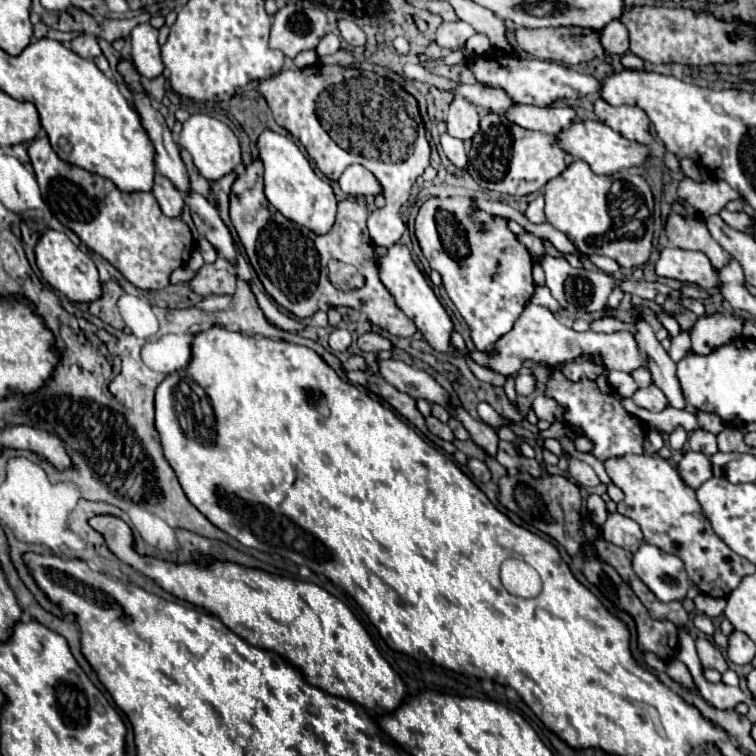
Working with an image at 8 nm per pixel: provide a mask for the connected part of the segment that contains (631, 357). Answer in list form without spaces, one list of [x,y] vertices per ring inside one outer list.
[[[527,302],[523,312],[513,324],[511,334],[499,342],[499,354],[495,358],[483,358],[479,352],[471,352],[471,358],[491,370],[497,370],[503,376],[515,374],[521,368],[523,360],[533,360],[533,362],[543,362],[549,366],[557,366],[559,362],[565,362],[567,358],[575,358],[575,354],[603,354],[603,362],[611,366],[611,370],[623,370],[623,372],[633,372],[637,368],[647,368],[647,360],[639,354],[639,344],[631,332],[613,332],[613,334],[599,334],[593,330],[587,332],[575,332],[573,328],[561,324],[551,310]]]

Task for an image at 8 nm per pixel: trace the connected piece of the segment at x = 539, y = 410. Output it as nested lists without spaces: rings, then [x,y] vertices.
[[[537,396],[533,400],[533,412],[537,414],[537,418],[541,420],[549,420],[549,422],[555,422],[555,420],[561,420],[561,414],[559,414],[559,406],[555,406],[555,402],[551,402],[551,398],[543,398],[543,396]]]

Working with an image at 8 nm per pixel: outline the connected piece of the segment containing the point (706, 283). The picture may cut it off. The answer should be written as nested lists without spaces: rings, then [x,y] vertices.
[[[663,248],[657,260],[657,276],[691,282],[701,288],[719,288],[721,280],[713,264],[703,252],[689,252],[681,248]]]

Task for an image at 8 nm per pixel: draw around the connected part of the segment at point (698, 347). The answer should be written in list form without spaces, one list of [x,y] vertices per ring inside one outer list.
[[[723,314],[699,318],[691,332],[693,354],[709,354],[719,346],[737,340],[741,336],[741,326],[743,326],[741,318]]]

